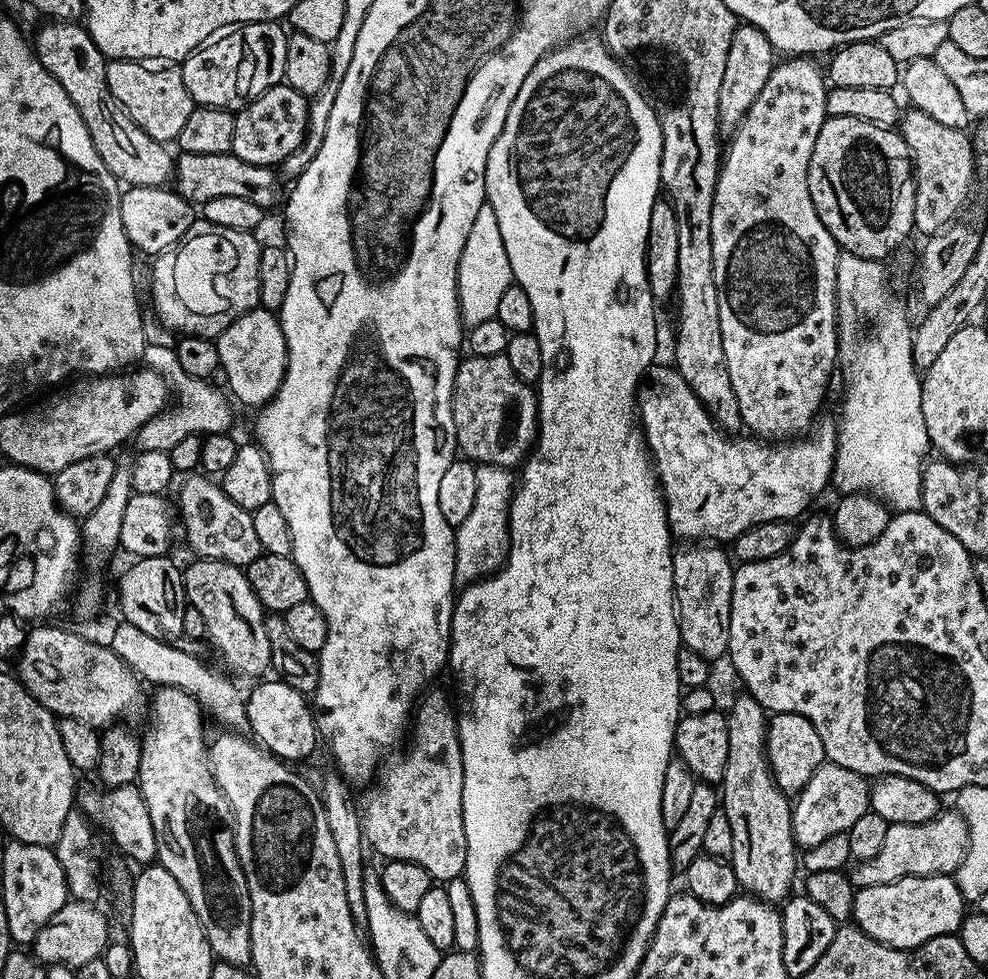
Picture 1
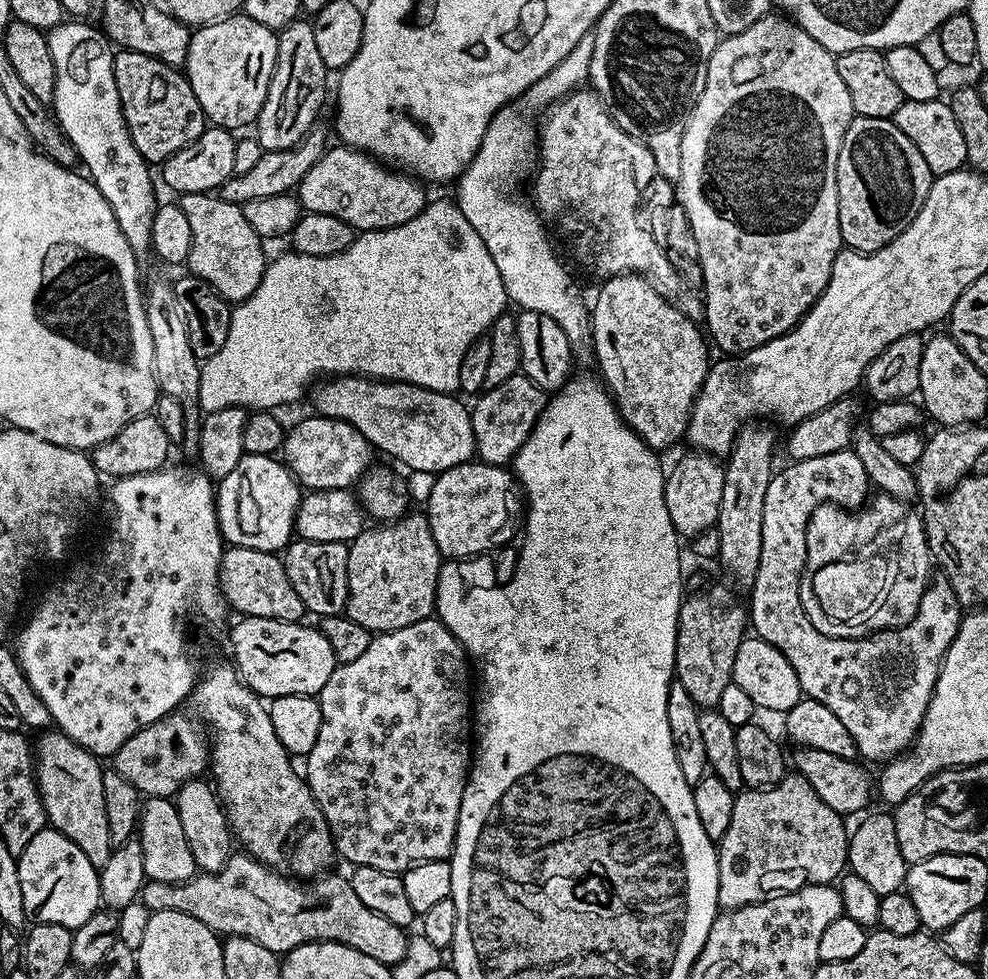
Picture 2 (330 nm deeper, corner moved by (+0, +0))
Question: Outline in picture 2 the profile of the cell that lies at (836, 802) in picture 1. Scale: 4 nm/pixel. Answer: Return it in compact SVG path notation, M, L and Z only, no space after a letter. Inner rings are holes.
M785 774L778 783L773 784L771 788L748 788L741 791L736 796L734 810L730 814L730 826L726 834L718 841L718 902L720 908L731 910L741 908L747 904L756 904L765 899L766 894L779 894L782 892L793 892L799 888L804 888L807 884L832 884L839 881L842 873L848 868L848 837L850 835L849 825L844 825L845 817L839 812L830 810L818 794L814 794L814 786L806 782L806 778L799 774Z

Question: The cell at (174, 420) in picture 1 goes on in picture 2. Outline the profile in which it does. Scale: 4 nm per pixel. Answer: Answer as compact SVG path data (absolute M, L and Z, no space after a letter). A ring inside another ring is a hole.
M451 199L436 200L425 203L421 212L414 218L410 218L410 222L402 222L402 226L394 226L393 228L383 228L377 232L361 232L353 239L351 246L346 250L342 250L338 254L330 254L329 256L304 256L295 250L289 250L271 261L264 269L264 277L258 286L258 290L254 290L254 294L250 294L250 298L239 301L232 308L232 317L230 318L230 334L226 334L226 342L222 345L222 350L218 350L218 354L214 354L210 359L203 361L200 366L201 370L201 394L200 406L205 413L214 410L226 410L227 408L242 408L245 410L276 410L279 404L292 404L304 391L309 391L310 385L317 378L331 378L333 376L367 376L377 380L401 380L407 384L417 384L423 388L429 388L435 392L455 393L459 389L458 370L462 367L462 358L466 355L466 350L470 350L470 346L477 338L485 335L491 329L492 323L499 316L505 315L506 309L509 307L510 301L506 290L502 286L502 274L498 274L498 266L494 266L494 258L490 258L490 250L486 250L486 245L482 243L482 238L478 238L478 230L474 230L474 226L470 226L470 222L466 222L466 214L462 214L462 210Z

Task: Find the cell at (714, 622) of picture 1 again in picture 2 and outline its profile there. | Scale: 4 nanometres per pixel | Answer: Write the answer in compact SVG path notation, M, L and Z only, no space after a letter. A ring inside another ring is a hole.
M695 450L689 453L670 468L664 482L666 510L670 510L670 522L681 538L693 538L708 528L715 528L724 480L725 465L717 457Z

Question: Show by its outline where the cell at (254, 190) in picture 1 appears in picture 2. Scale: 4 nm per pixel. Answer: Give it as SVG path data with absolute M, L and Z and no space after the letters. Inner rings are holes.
M339 147L333 152L325 151L316 165L301 178L298 199L307 211L342 218L342 222L361 233L402 226L402 222L410 222L410 218L423 210L426 197L420 189L419 179L400 170L389 170L363 151Z

